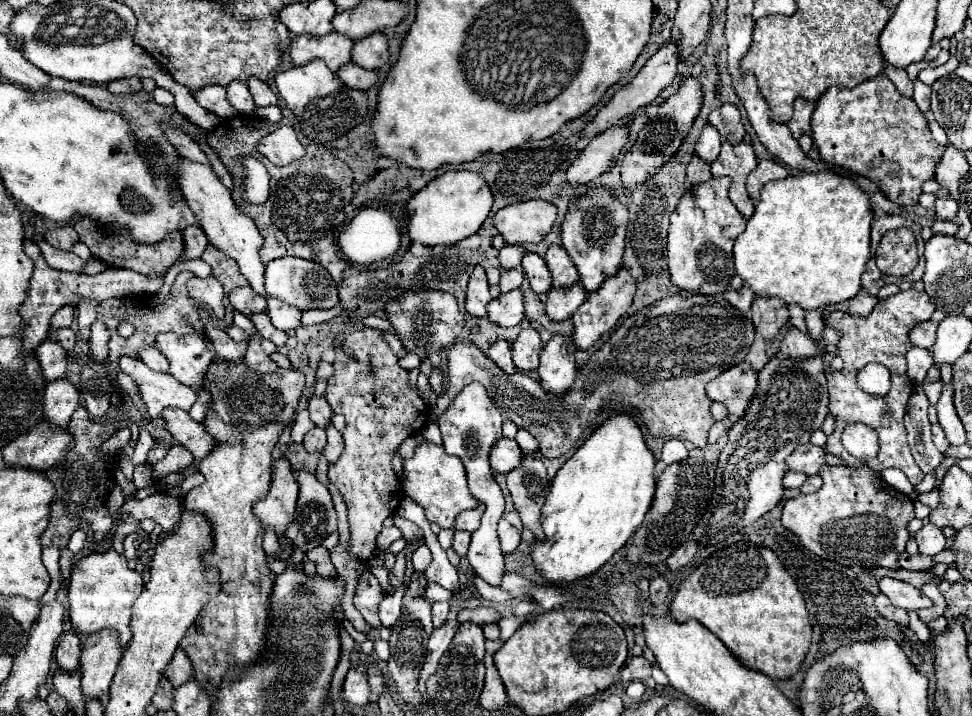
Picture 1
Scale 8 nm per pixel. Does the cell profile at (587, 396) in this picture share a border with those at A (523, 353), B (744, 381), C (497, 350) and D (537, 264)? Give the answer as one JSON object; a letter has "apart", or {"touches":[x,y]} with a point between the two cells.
{"A":{"touches":[525,372]},"B":{"touches":[716,377]},"C":{"touches":[499,366]},"D":"apart"}

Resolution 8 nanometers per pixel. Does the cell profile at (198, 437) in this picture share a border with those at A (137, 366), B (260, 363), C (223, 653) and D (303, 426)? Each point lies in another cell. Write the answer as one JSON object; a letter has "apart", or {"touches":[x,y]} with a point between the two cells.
{"A":{"touches":[173,407]},"B":"apart","C":{"touches":[212,438]},"D":"apart"}

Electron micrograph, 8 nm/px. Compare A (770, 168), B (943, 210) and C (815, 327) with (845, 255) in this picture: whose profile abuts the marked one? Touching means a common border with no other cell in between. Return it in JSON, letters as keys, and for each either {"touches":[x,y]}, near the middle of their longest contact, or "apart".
{"A":{"touches":[769,182]},"B":"apart","C":{"touches":[813,310]}}

